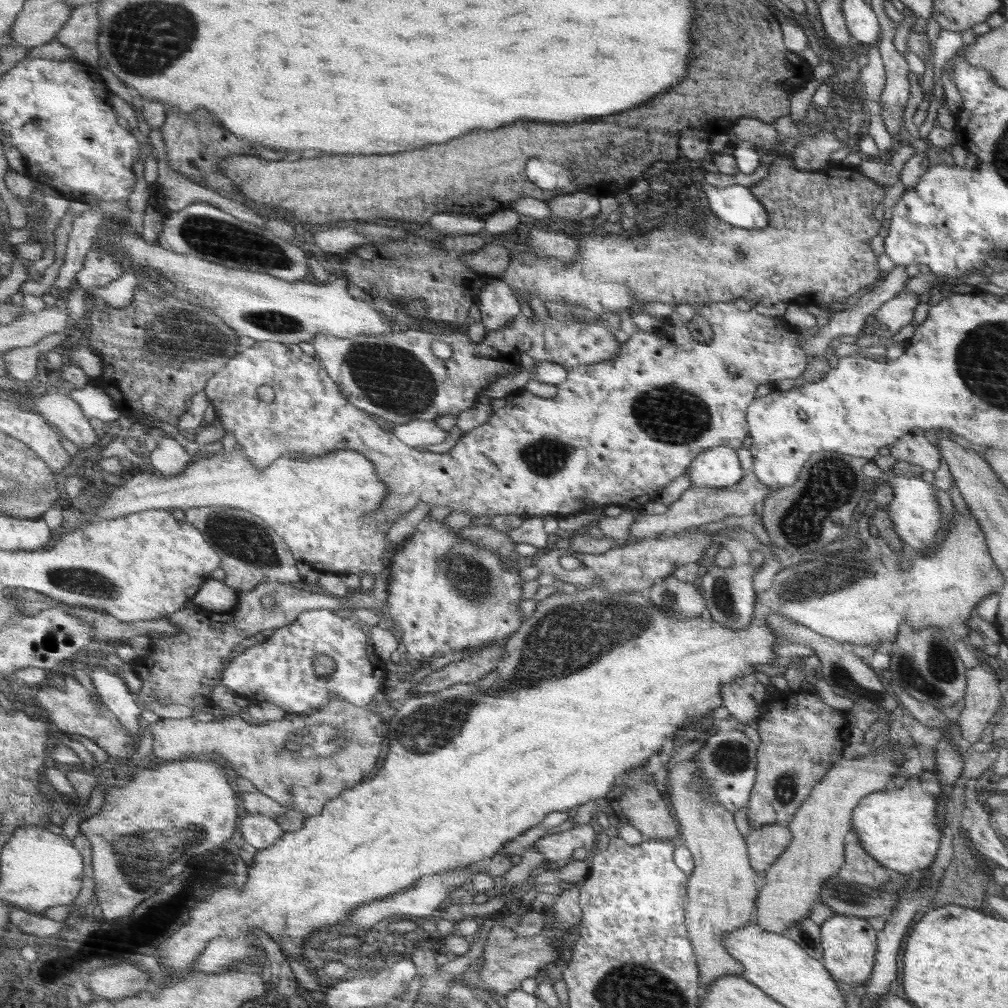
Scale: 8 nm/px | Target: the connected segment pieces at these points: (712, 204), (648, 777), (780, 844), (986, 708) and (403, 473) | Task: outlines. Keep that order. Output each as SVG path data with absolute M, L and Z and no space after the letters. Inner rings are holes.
M702 180L706 203L711 211L724 222L738 229L763 229L768 224L768 213L764 205L749 188L728 186L716 188Z
M646 764L633 768L626 772L627 787L622 792L623 795L616 803L617 818L636 828L640 839L662 839L670 840L678 834L674 826L674 818L670 816L668 804L662 800L660 792L656 790L656 785L652 780L652 775L647 773Z
M778 823L752 829L748 834L751 866L757 871L766 871L792 843L793 833Z
M981 665L967 670L965 677L964 709L957 713L956 719L964 740L974 744L980 741L984 728L998 715L1002 695L996 675L986 672Z
M715 302L714 304L702 304L700 307L700 316L704 316L712 328L711 343L701 343L692 340L689 335L688 324L694 310L688 304L677 305L672 314L667 318L661 327L658 328L656 336L650 332L638 331L636 334L630 335L628 340L622 344L622 352L616 355L615 359L605 360L600 363L583 364L580 367L567 369L567 377L562 384L558 385L558 394L554 398L543 398L535 396L526 390L514 397L508 397L506 406L497 409L493 412L490 419L479 428L466 433L456 442L456 446L450 452L423 452L421 449L410 448L399 437L388 432L384 432L372 414L364 412L363 409L356 408L350 400L343 396L342 390L336 386L336 380L322 368L320 362L316 362L312 356L306 356L298 344L284 344L281 342L256 341L252 346L243 348L239 351L229 365L223 368L218 374L211 378L211 384L207 388L207 394L210 398L210 403L217 412L223 427L227 433L235 436L238 445L242 446L244 453L247 456L252 456L252 465L256 469L266 469L274 460L278 460L280 456L292 456L292 458L310 458L310 456L324 456L328 452L334 450L351 449L352 451L362 453L364 456L370 456L372 462L375 462L377 469L376 473L387 488L390 488L390 495L384 500L384 504L379 508L379 511L373 512L371 515L366 515L363 519L368 525L384 525L392 518L401 518L404 514L408 514L410 510L416 508L421 502L426 502L429 506L448 506L450 512L464 512L470 516L496 516L497 514L513 514L520 515L523 519L538 516L538 514L560 514L566 516L568 514L580 513L580 510L586 510L592 504L614 504L630 510L641 511L647 502L658 498L659 492L674 480L677 476L686 473L686 469L691 467L691 464L699 458L706 450L711 450L716 447L736 448L740 449L740 444L744 442L744 438L748 436L747 412L751 407L750 402L756 396L756 390L760 384L766 382L774 382L782 379L798 378L807 367L808 354L803 351L800 346L800 335L802 330L796 330L783 321L782 316L777 316L773 311L763 310L762 308L750 309L742 311L734 305L734 302ZM736 366L736 372L730 372L728 368ZM261 386L269 386L274 390L276 398L273 402L262 402L257 390Z

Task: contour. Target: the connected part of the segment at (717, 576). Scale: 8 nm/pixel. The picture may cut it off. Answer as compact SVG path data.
M712 565L710 572L700 579L700 589L706 599L708 612L712 615L713 620L726 627L746 628L754 619L755 599L754 585L752 577L762 570L755 565L735 565L728 568L720 568Z

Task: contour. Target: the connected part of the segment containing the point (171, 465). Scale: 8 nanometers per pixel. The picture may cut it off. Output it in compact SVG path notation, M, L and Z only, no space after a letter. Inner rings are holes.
M167 434L150 457L157 472L166 476L182 474L196 459L176 438Z

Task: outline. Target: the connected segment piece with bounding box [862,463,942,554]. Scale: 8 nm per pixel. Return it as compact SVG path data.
M869 463L862 468L866 479L879 480L884 478L884 484L888 484L893 490L893 499L887 506L887 511L894 527L894 532L900 537L901 542L906 542L912 550L927 554L932 550L932 544L936 542L936 536L942 526L942 510L938 510L938 495L934 492L934 486L924 482L922 476L899 475L892 470L882 472L875 463Z

